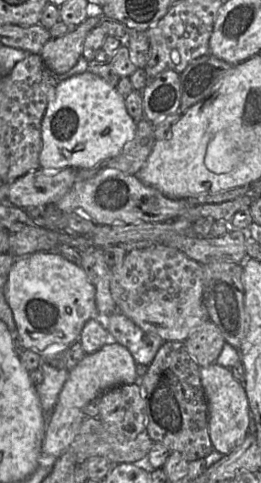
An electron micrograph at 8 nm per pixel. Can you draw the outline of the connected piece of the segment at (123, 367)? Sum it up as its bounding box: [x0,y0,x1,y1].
[41,342,139,457]

